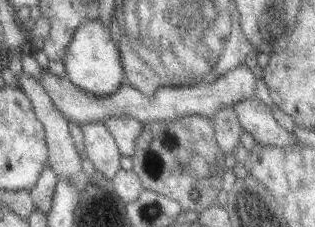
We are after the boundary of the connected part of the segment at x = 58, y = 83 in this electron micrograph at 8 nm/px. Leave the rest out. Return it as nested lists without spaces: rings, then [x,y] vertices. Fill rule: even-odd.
[[[241,65],[232,68],[210,82],[180,87],[160,86],[153,92],[152,96],[144,96],[135,88],[122,84],[110,94],[92,96],[76,88],[76,85],[65,77],[57,78],[48,70],[41,70],[40,78],[37,78],[37,81],[48,95],[50,102],[53,102],[54,108],[59,110],[67,121],[70,120],[75,125],[82,126],[112,116],[124,117],[142,124],[150,122],[168,123],[186,115],[200,115],[210,118],[218,109],[230,107],[234,103],[251,101],[254,98],[256,79],[246,65]]]

